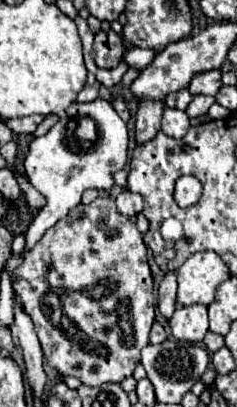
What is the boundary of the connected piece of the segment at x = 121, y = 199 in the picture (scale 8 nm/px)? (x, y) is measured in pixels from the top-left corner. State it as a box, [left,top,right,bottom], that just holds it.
[117,188,143,216]

